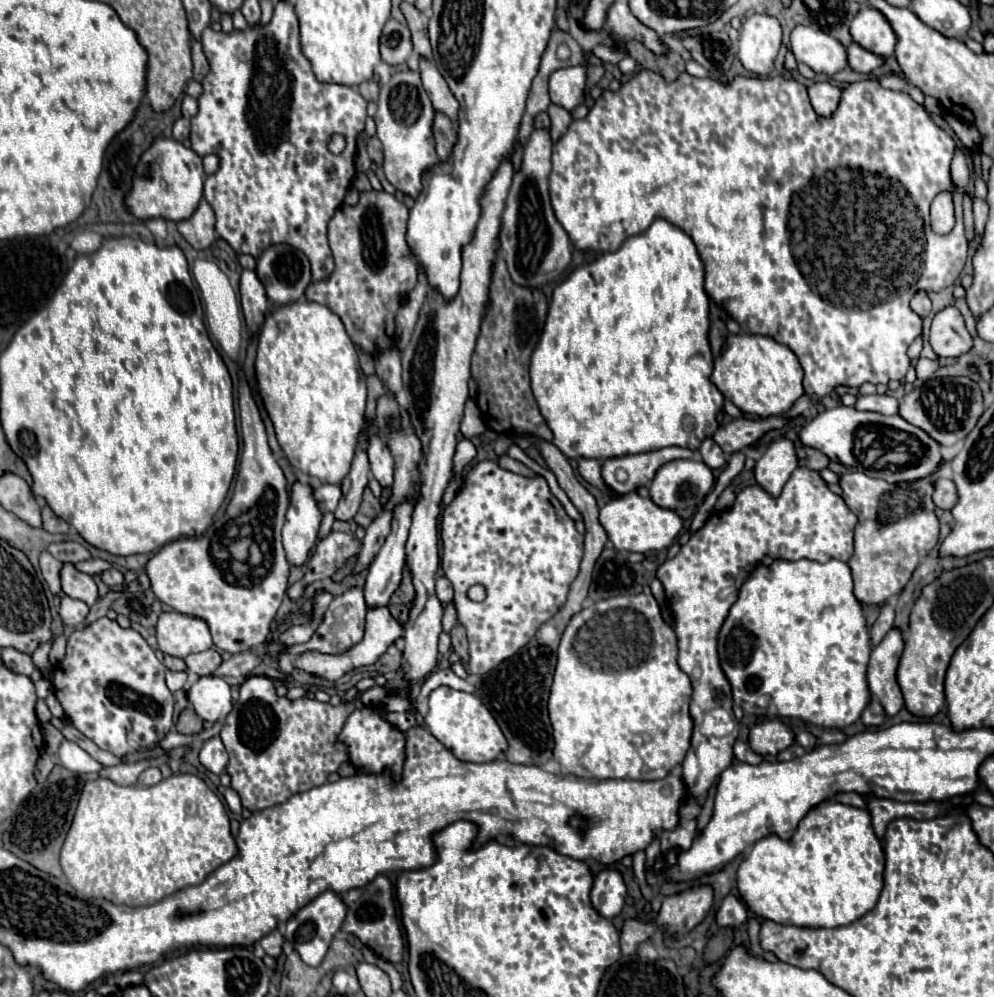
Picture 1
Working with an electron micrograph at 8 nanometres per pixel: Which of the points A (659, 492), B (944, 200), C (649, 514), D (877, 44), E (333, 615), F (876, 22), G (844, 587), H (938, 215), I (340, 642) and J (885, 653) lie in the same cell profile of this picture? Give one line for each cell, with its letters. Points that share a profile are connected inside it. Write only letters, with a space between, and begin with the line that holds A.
A
B H
C
D F
E I
G
J

